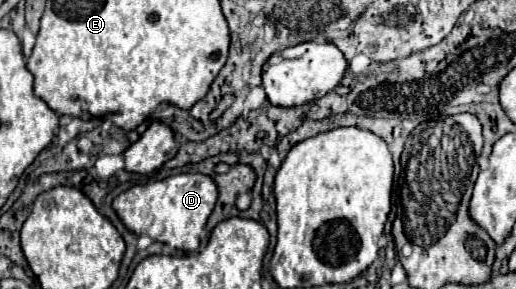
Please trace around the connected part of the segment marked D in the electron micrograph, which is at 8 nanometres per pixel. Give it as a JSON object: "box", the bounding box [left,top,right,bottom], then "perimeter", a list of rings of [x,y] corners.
{"box":[113,173,217,251],"perimeter":[[[179,173],[161,181],[135,185],[113,201],[113,209],[125,227],[137,235],[149,235],[153,241],[167,243],[181,251],[195,251],[201,231],[217,203],[217,183],[203,173]]]}

